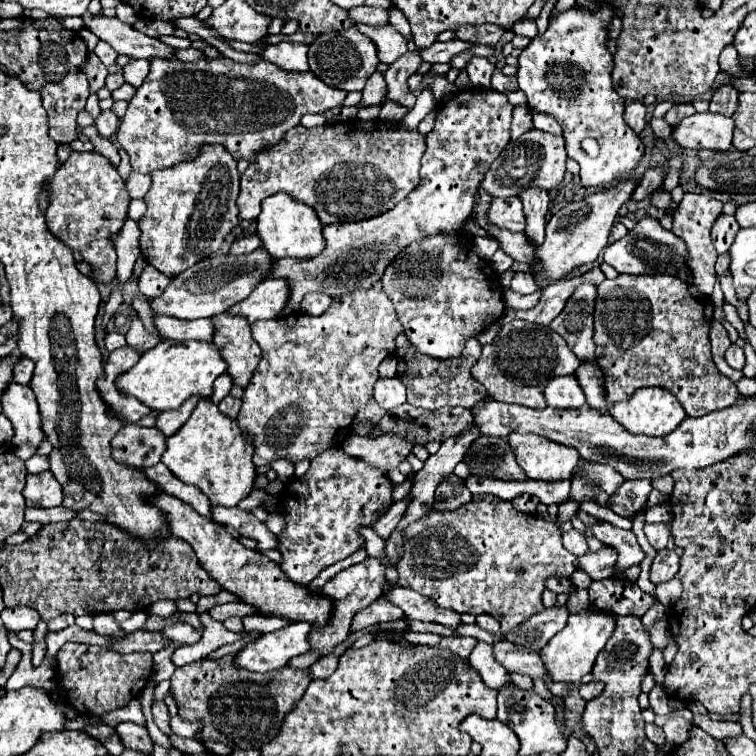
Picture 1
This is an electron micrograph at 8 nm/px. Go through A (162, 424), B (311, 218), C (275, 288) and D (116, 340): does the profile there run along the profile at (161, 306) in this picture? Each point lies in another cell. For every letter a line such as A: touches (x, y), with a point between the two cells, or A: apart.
A: apart
B: touches (268, 252)
C: touches (248, 294)
D: apart

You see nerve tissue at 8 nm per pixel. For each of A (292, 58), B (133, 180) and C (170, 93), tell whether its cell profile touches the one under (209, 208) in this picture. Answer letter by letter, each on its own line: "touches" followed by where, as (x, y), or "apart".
A: apart
B: touches (150, 186)
C: touches (197, 157)

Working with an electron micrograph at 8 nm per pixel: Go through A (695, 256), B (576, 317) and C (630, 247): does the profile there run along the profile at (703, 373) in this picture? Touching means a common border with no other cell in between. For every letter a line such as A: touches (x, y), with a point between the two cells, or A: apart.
A: touches (698, 289)
B: touches (593, 323)
C: touches (647, 273)

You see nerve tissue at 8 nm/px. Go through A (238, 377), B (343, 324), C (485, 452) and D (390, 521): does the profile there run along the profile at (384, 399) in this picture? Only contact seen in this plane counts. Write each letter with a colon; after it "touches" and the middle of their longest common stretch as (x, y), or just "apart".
A: apart
B: touches (372, 387)
C: apart
D: apart

